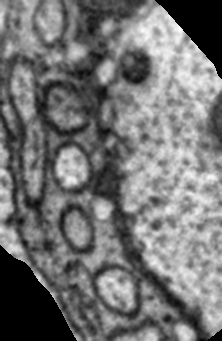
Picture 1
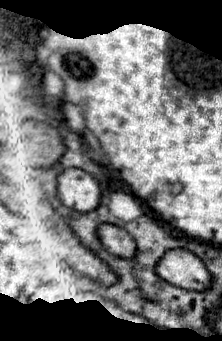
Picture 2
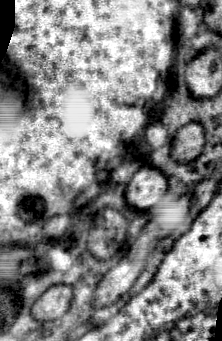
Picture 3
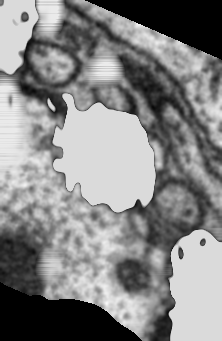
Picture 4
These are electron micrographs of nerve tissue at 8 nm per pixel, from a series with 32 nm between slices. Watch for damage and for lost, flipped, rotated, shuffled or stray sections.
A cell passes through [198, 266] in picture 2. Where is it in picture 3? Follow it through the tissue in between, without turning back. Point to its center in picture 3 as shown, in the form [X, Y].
[206, 74]

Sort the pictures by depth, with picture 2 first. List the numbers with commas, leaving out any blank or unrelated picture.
2, 4, 1, 3

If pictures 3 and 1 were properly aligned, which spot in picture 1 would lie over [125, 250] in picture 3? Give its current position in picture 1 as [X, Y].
[39, 106]

